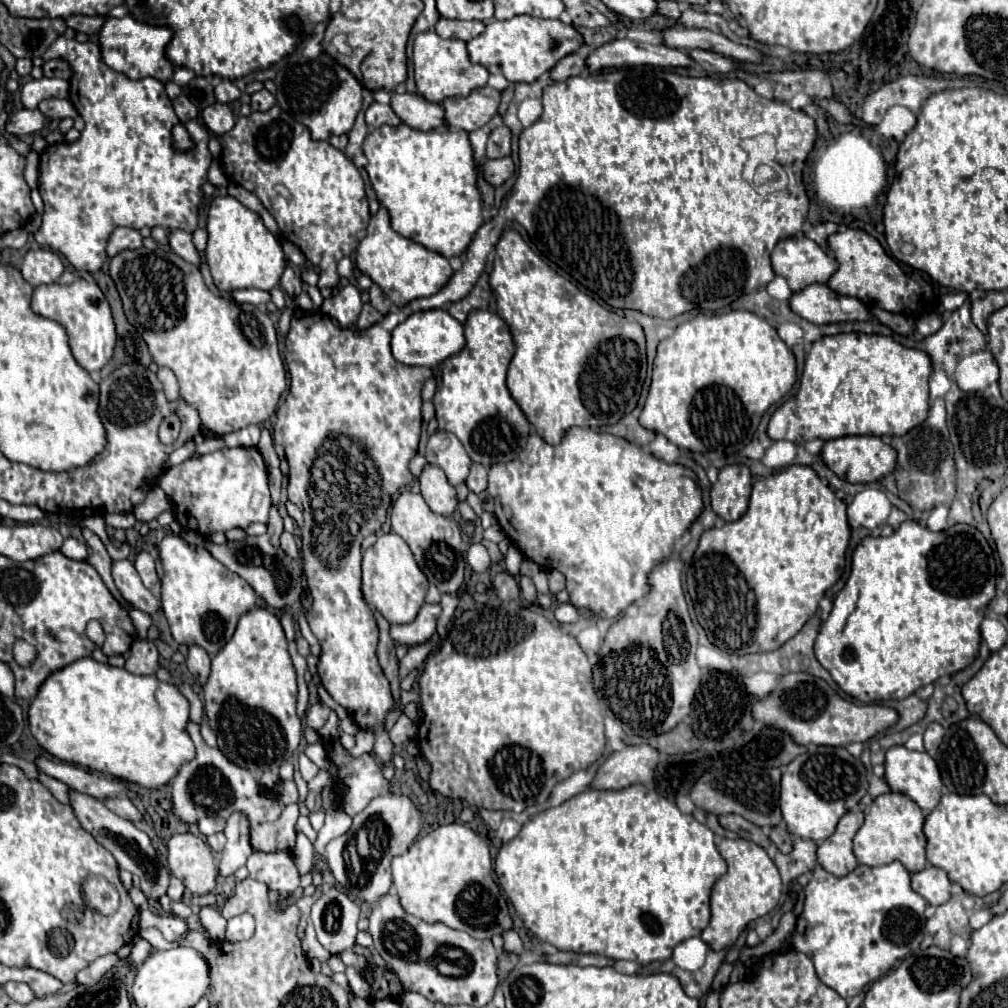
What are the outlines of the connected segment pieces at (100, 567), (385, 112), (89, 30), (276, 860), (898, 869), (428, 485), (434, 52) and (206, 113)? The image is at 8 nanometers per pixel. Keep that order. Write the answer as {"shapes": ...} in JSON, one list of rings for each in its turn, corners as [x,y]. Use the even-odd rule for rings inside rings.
{"shapes":[[[[82,528],[83,538],[88,538],[90,540],[90,544],[92,544],[92,550],[96,552],[100,552],[100,554],[92,554],[90,556],[90,564],[100,572],[100,576],[102,576],[102,580],[104,580],[104,584],[106,584],[106,588],[112,592],[112,596],[126,608],[126,610],[134,610],[134,606],[130,604],[130,602],[126,602],[124,598],[122,598],[122,594],[118,592],[118,588],[114,586],[114,580],[112,580],[112,574],[110,574],[110,556],[108,556],[108,552],[106,552],[106,548],[102,546],[102,542],[96,538],[94,542],[92,542],[92,538],[90,536],[94,536],[90,530],[86,530],[86,528]]],[[[370,104],[366,110],[366,124],[380,128],[382,124],[390,124],[390,126],[398,126],[400,118],[394,114],[394,110],[390,108],[390,104]]],[[[70,16],[68,26],[74,28],[76,32],[84,32],[84,34],[98,34],[102,24],[106,22],[106,16]]],[[[252,852],[246,868],[250,870],[250,878],[264,882],[270,890],[276,890],[280,900],[290,898],[300,886],[300,872],[290,852]]],[[[896,860],[886,866],[858,866],[854,872],[836,878],[828,874],[822,866],[814,868],[814,876],[806,886],[804,910],[796,922],[796,930],[792,934],[794,948],[804,952],[816,966],[818,978],[834,988],[842,998],[852,1000],[856,994],[864,990],[866,984],[884,976],[898,960],[916,950],[924,936],[924,908],[926,900],[916,894],[910,886],[910,872]]],[[[430,464],[424,468],[418,480],[422,488],[422,498],[426,500],[430,510],[440,516],[450,518],[458,506],[458,500],[456,500],[456,490],[454,486],[450,486],[444,470]]],[[[428,30],[416,36],[414,40],[414,76],[418,94],[430,102],[442,102],[450,96],[468,96],[472,90],[486,86],[490,72],[482,64],[470,62],[466,42],[462,40],[444,40],[436,32]]],[[[216,102],[216,104],[202,110],[202,120],[210,128],[212,134],[222,136],[234,126],[234,112],[228,104]]]]}

